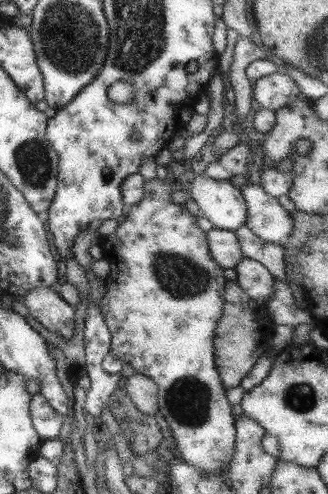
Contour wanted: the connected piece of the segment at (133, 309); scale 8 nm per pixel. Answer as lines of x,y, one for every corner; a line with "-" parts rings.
158,177
146,181
144,193
137,204
132,204
128,211
129,217
123,224
117,226
113,235
101,237
97,244
101,247
102,256
110,264
110,273
106,278
106,293
101,301
102,313
112,336
110,353
119,358
123,364
130,364
135,371
134,374
148,376
158,386
158,411
163,414
169,428
175,438
175,444
179,454
194,467
202,470
202,473
211,473
220,477
222,470
233,456
234,444
236,441
236,418
231,411
231,404
227,400
227,388
222,384
216,362
214,360
214,338
219,319
224,309
224,296
227,280
223,276
224,269
217,264
211,256
206,232
197,226
197,217
192,216
185,205
173,203
171,199
171,187
168,182

